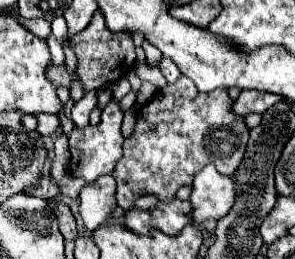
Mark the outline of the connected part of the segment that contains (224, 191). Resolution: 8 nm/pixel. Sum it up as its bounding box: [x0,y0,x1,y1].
[187,165,235,225]

